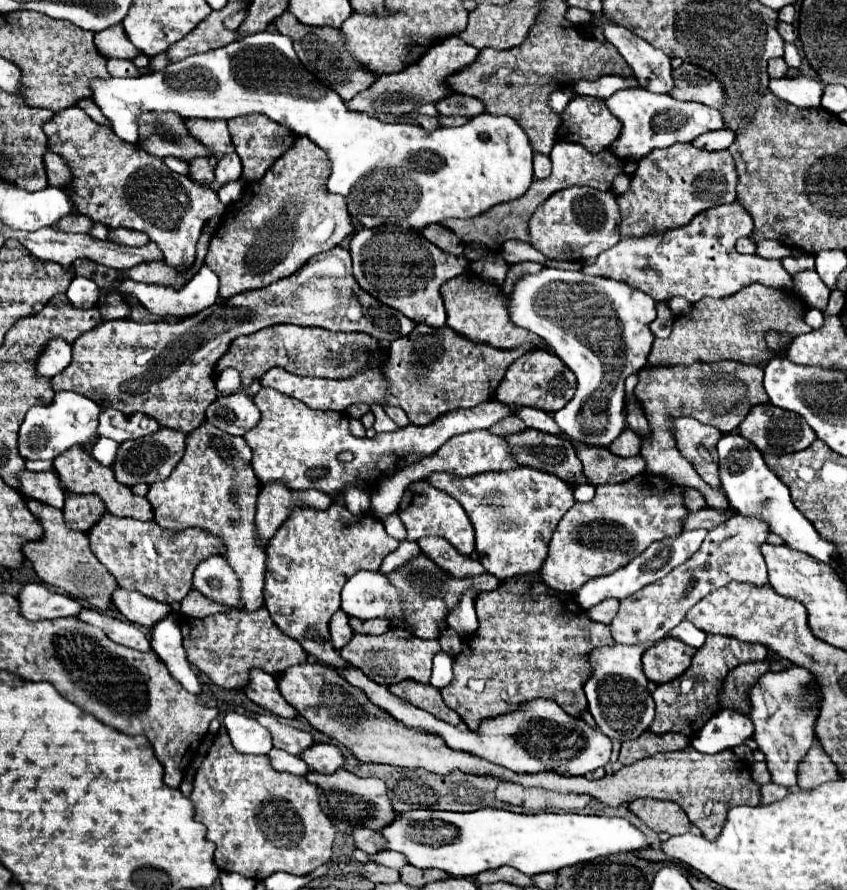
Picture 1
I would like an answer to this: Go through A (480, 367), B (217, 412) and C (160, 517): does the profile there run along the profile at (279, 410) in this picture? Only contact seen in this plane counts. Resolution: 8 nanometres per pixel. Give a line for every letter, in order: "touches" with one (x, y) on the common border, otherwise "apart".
A: touches (451, 410)
B: touches (259, 418)
C: touches (251, 456)

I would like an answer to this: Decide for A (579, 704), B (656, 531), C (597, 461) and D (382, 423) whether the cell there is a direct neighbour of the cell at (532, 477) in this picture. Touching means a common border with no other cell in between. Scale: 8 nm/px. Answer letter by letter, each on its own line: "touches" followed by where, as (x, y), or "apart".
A: touches (520, 574)
B: touches (552, 533)
C: apart
D: apart

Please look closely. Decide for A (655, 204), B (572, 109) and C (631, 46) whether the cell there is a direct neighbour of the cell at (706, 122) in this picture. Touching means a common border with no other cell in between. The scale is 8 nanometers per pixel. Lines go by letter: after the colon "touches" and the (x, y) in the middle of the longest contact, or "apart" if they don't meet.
A: touches (664, 147)
B: touches (609, 111)
C: touches (647, 89)

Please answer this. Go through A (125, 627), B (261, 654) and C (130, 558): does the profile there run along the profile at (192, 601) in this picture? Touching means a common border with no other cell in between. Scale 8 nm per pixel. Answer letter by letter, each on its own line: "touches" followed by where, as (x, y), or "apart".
A: apart
B: touches (207, 616)
C: touches (186, 595)

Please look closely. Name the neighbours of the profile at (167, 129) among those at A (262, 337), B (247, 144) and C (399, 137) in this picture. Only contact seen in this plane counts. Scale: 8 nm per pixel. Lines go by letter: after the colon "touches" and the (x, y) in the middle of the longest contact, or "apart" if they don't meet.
A: apart
B: apart
C: touches (154, 112)

